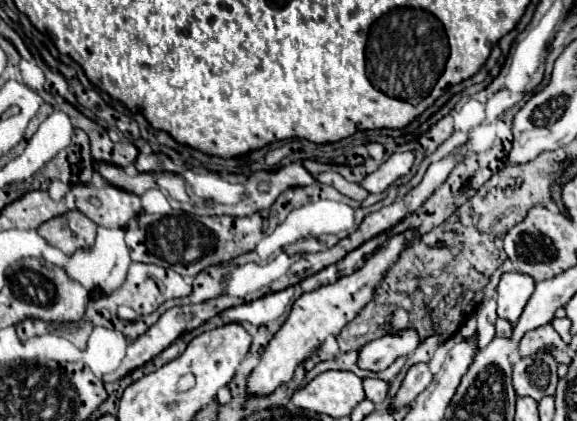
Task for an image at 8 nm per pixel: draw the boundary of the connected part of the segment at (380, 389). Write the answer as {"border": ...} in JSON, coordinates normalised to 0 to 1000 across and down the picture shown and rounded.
{"border":[[[631,895],[631,929],[634,929],[634,943],[641,952],[648,952],[652,962],[662,957],[669,948],[669,933],[672,933],[672,910],[662,905],[662,900],[652,900],[652,895]]]}

